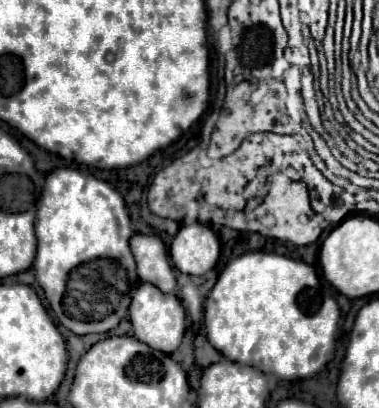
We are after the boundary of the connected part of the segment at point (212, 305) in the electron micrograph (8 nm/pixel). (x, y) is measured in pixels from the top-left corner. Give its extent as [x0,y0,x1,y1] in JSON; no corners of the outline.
[206,251,340,379]

